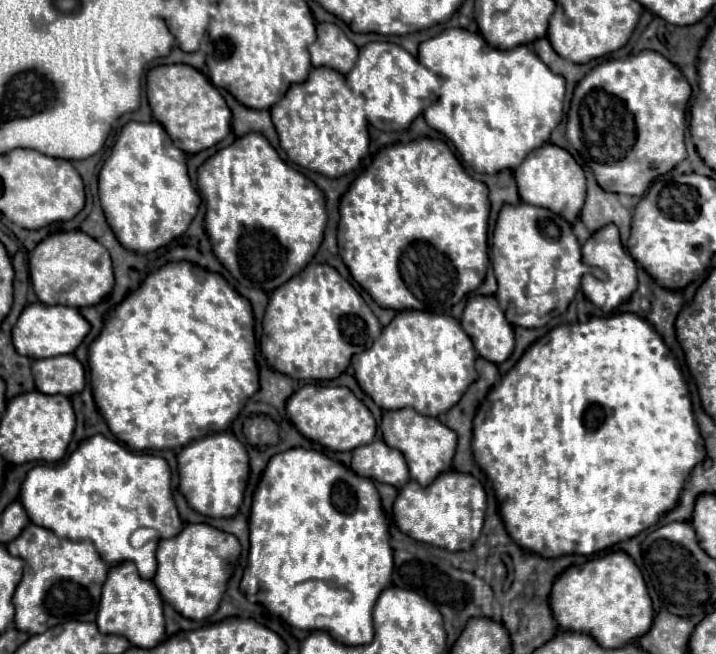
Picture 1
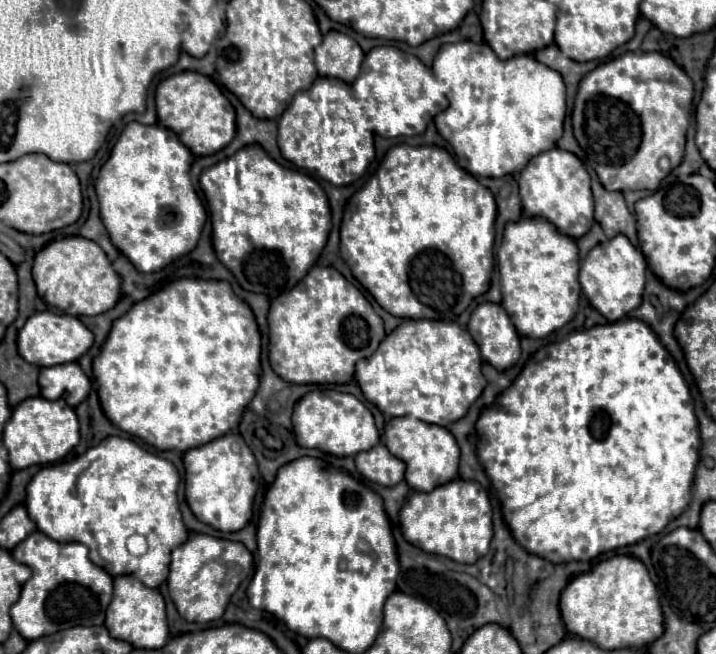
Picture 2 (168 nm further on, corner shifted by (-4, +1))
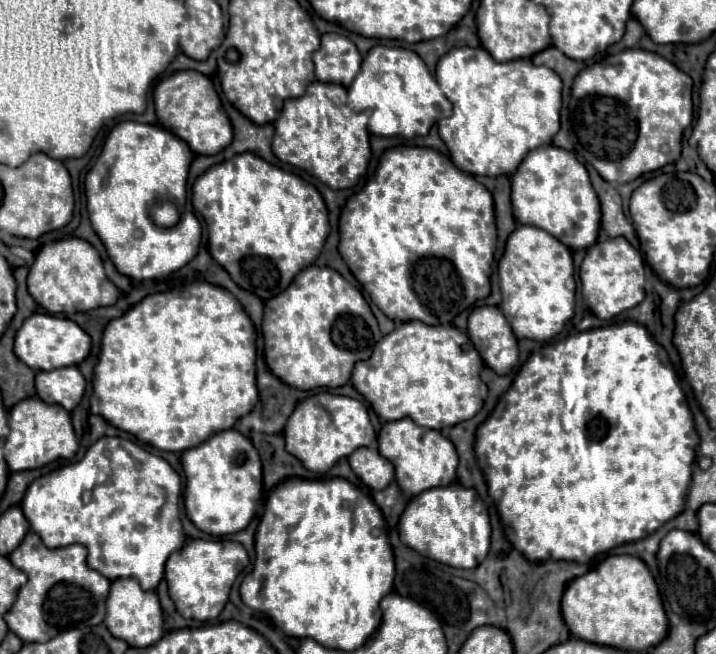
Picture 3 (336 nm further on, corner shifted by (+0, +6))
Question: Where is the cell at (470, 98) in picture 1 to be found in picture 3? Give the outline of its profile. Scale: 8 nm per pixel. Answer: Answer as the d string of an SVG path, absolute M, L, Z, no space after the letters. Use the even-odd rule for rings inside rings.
M453 48L447 56L443 56L437 64L437 79L435 73L431 73L431 76L439 82L443 94L449 98L449 102L453 104L453 114L449 118L441 118L439 120L439 136L443 138L443 142L447 144L449 148L449 154L451 154L451 160L457 168L465 170L467 174L473 174L473 176L501 176L501 174L513 174L517 170L517 166L521 164L521 160L525 158L525 154L529 154L531 150L535 148L541 148L541 146L547 146L551 144L553 136L559 132L559 108L562 105L562 87L563 83L561 78L547 66L535 66L531 60L513 60L513 62L495 62L491 58L491 54L485 50L485 48Z

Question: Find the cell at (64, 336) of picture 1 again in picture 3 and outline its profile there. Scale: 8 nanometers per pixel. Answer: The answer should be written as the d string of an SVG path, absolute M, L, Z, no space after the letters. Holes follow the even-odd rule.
M33 314L23 322L15 336L15 354L33 370L55 370L61 366L81 364L91 350L91 338L67 318L57 318L51 314Z

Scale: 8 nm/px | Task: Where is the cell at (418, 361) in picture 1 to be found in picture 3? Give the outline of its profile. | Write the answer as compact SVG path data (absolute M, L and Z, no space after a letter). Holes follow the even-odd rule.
M411 320L383 336L369 360L357 362L351 384L371 404L377 416L387 422L411 418L417 426L445 430L473 418L481 410L481 368L483 360L465 332L453 324L427 326Z

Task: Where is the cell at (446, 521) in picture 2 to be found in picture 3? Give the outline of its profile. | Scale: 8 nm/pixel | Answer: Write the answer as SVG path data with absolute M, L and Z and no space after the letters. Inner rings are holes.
M461 484L425 490L411 498L399 520L399 538L405 546L453 568L479 566L489 552L489 536L489 514L481 498L473 488L463 488Z

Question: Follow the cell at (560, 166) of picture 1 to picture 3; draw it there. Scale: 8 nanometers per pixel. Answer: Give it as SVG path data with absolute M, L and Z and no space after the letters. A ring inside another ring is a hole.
M543 146L527 154L527 158L521 162L517 172L511 175L511 206L513 216L519 224L537 226L553 238L557 238L561 244L565 244L569 250L585 250L595 244L599 226L601 226L601 206L597 192L591 186L587 168L567 150L557 146Z

